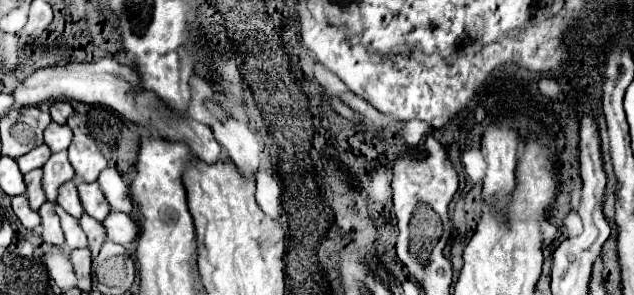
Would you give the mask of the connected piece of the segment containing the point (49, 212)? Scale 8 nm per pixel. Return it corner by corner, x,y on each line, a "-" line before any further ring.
45,201
43,207
39,209
39,215
43,219
41,227
43,227
43,239
49,245
63,245
63,229
59,225
59,217
55,213
55,205
57,201

